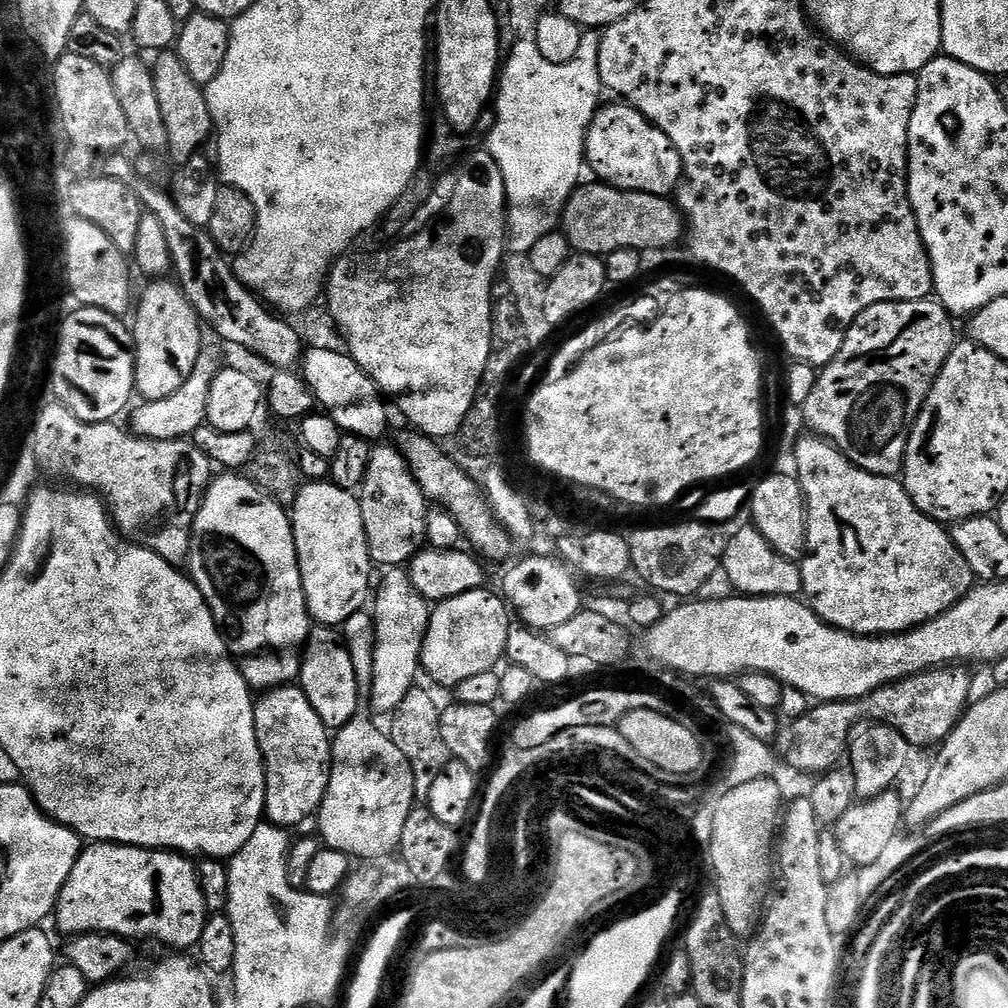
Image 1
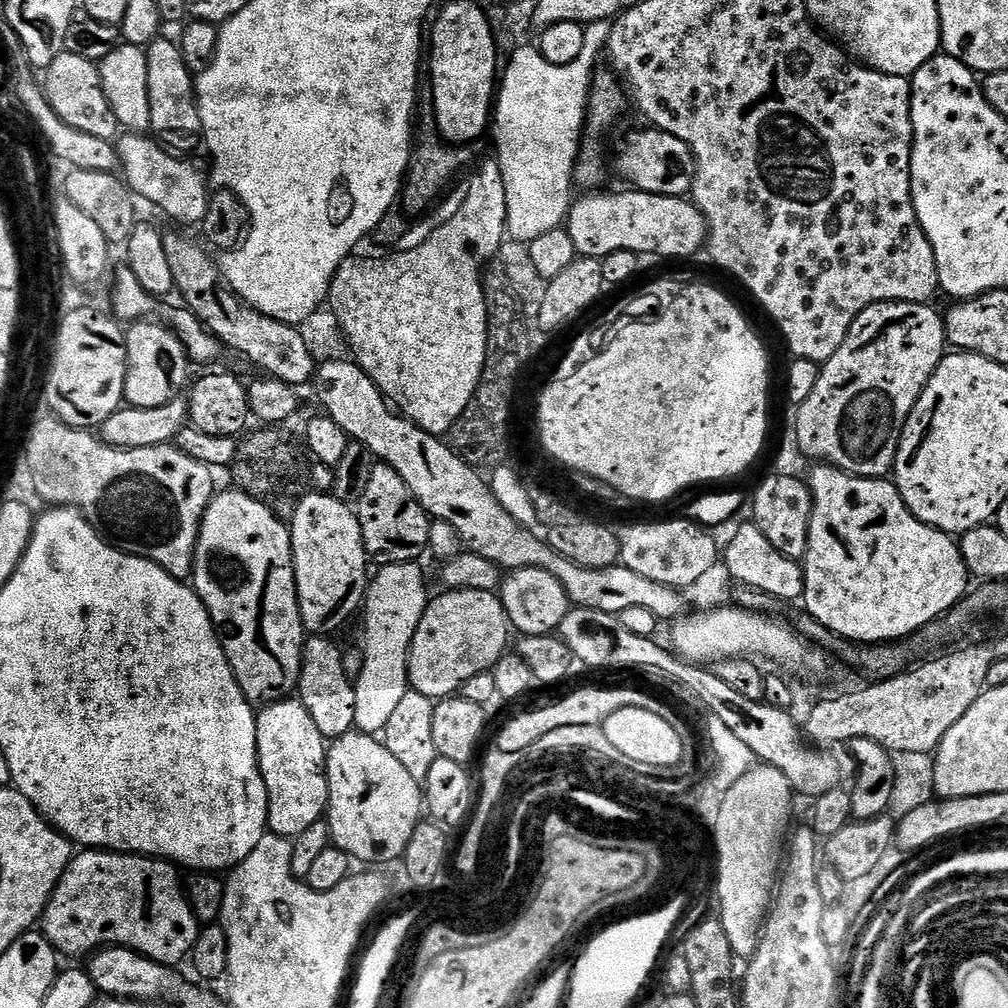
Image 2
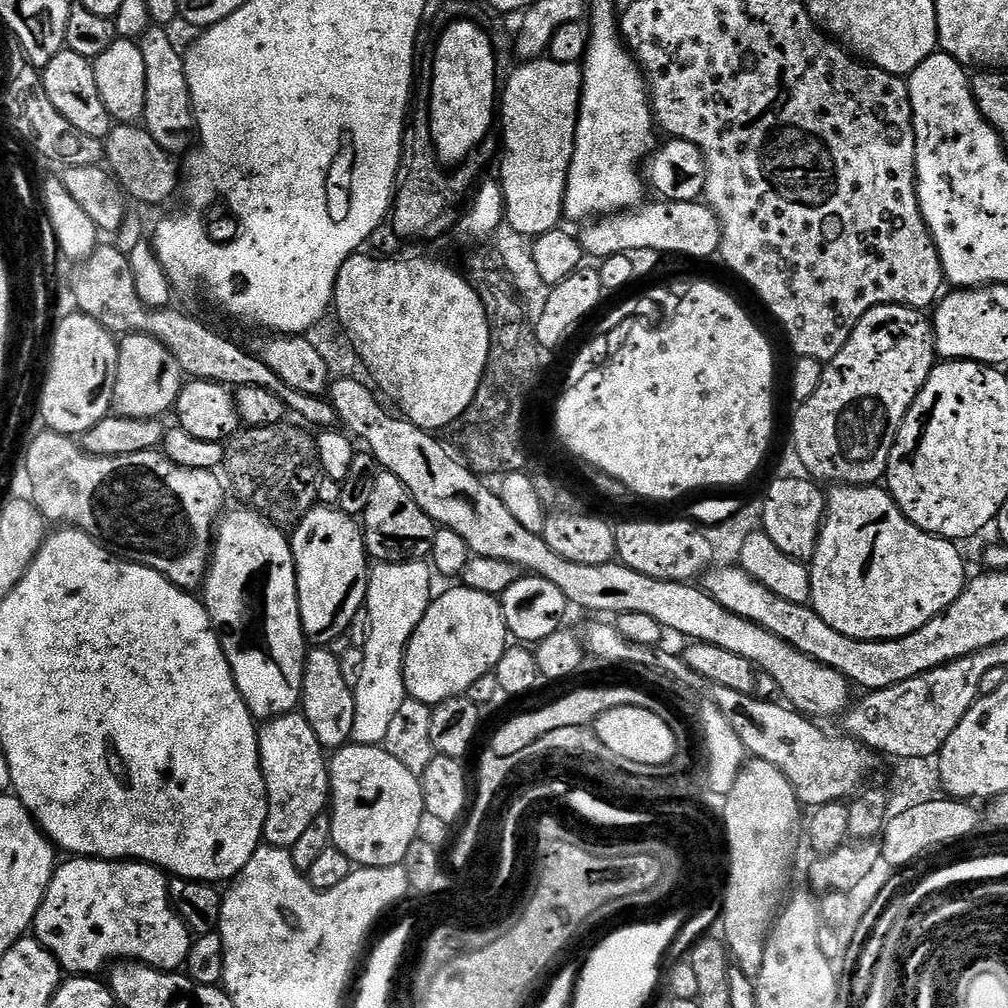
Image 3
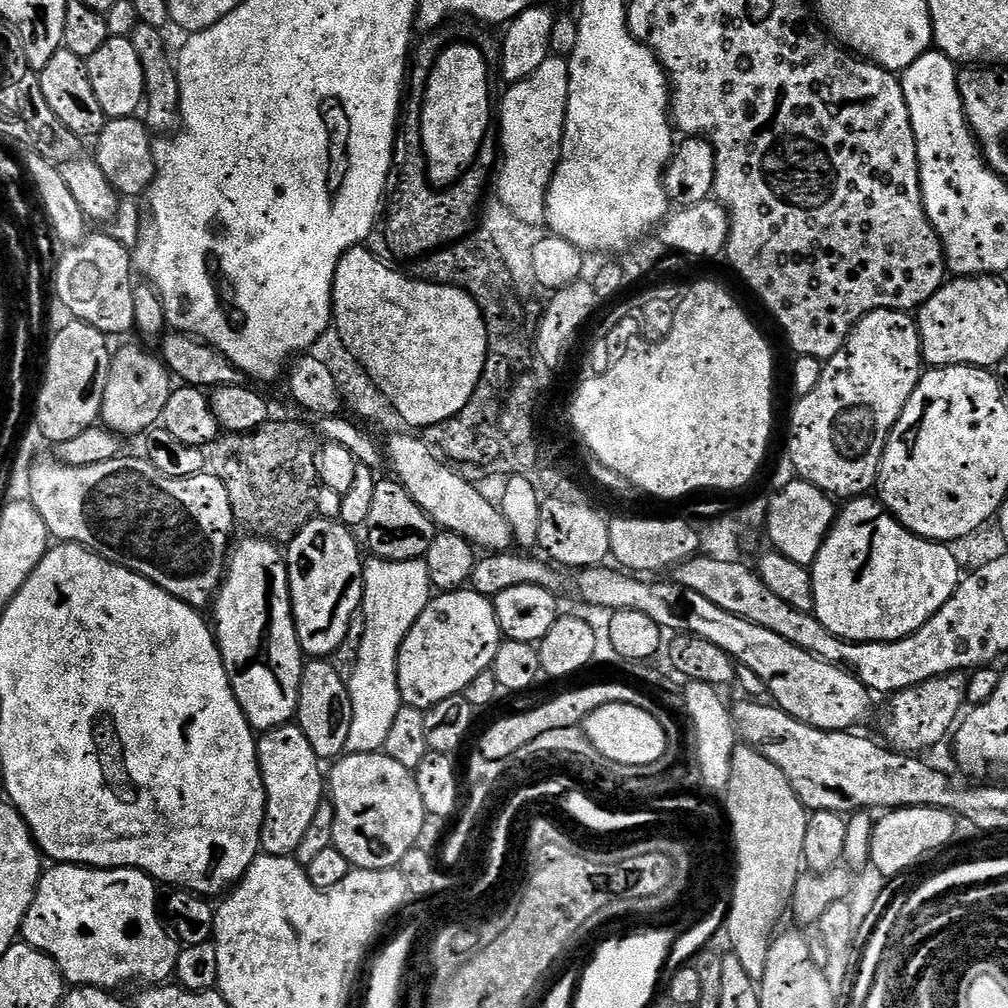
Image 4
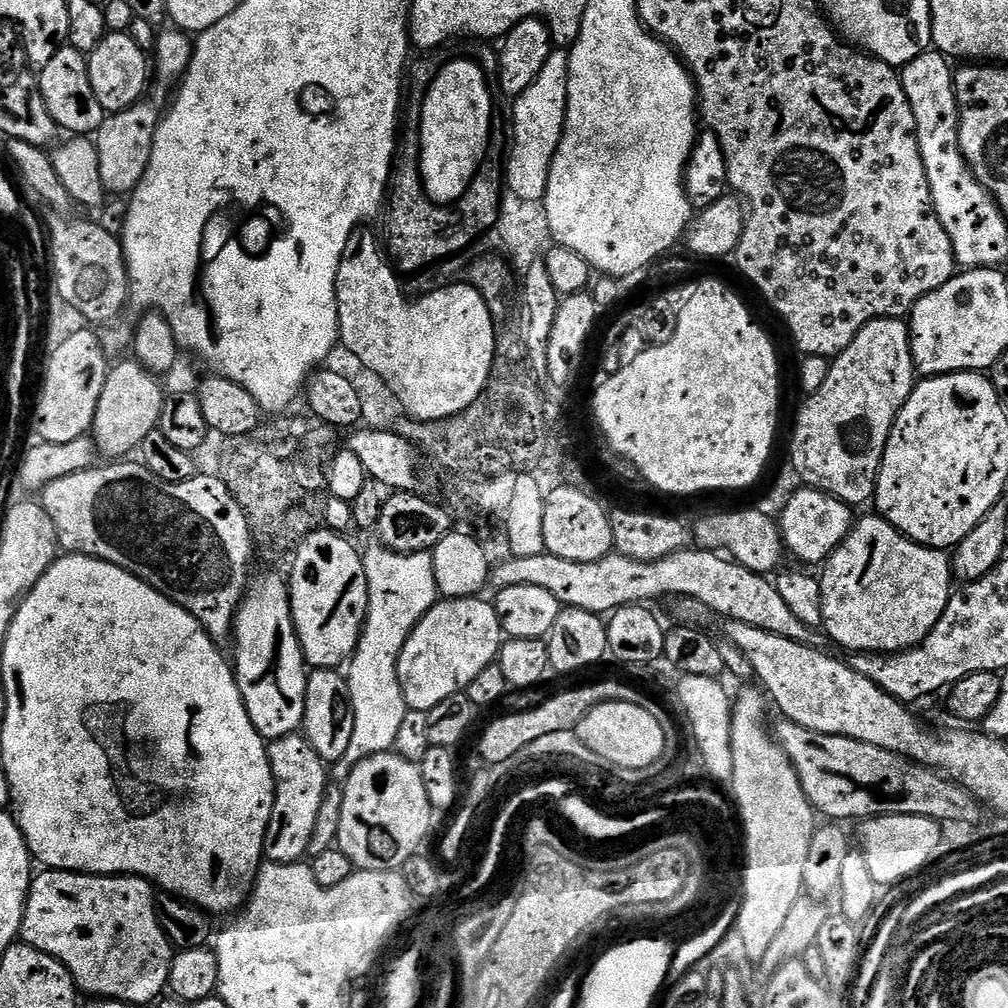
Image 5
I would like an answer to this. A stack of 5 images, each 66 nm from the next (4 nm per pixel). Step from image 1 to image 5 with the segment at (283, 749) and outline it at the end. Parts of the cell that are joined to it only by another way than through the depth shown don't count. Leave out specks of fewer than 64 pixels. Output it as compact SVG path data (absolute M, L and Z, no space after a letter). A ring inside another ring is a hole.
M302 734L271 741L268 744L268 761L276 779L276 793L274 810L270 810L270 826L266 826L264 860L269 864L298 864L308 856L323 791L330 783L330 768Z

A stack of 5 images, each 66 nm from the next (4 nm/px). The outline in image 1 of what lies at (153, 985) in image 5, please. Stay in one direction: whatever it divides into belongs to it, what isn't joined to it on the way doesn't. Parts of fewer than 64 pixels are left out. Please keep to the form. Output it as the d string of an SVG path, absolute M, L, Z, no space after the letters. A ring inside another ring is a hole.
M89 843L74 862L66 886L62 886L56 903L54 921L65 932L65 937L81 936L87 932L105 932L126 941L157 940L168 950L195 949L210 913L196 877L196 864L189 857L158 848L135 848L125 844Z

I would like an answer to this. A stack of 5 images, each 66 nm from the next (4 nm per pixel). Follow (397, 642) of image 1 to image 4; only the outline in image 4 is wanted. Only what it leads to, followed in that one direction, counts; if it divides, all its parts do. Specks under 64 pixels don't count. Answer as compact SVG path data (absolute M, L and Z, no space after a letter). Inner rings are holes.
M372 558L364 566L364 602L362 605L362 620L364 616L364 633L360 636L360 649L356 652L356 665L352 668L352 676L347 677L348 693L352 703L352 721L350 722L350 738L346 738L346 749L351 754L366 754L367 752L379 752L383 749L386 738L389 737L390 729L393 728L394 718L397 717L402 701L398 690L398 654L402 650L402 642L406 642L406 634L410 634L410 626L418 622L418 614L426 610L429 600L434 595L432 579L428 573L428 568L424 565L423 559L407 560L406 562L394 562L393 560L381 560Z

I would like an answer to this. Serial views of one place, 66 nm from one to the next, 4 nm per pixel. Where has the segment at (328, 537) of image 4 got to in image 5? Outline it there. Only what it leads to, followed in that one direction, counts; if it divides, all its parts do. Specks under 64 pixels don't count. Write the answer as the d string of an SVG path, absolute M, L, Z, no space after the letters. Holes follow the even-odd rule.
M327 526L316 531L297 544L292 560L292 577L287 577L288 599L292 602L292 621L302 646L304 663L309 669L335 668L347 665L356 651L364 630L364 619L368 616L368 583L364 569L364 557L348 541L347 535L333 532Z

